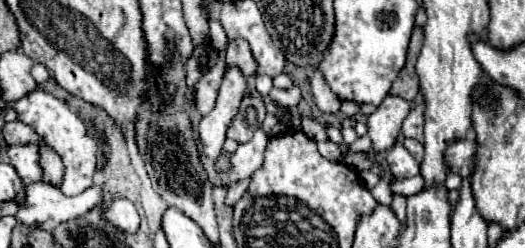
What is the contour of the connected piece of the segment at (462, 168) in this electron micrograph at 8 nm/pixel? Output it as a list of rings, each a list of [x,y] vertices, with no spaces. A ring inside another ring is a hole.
[[[474,137],[452,143],[446,149],[446,159],[448,159],[448,165],[450,165],[452,173],[456,173],[460,177],[472,177],[476,151],[478,151],[478,143],[476,143]]]

